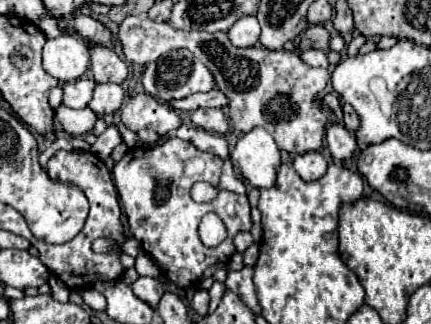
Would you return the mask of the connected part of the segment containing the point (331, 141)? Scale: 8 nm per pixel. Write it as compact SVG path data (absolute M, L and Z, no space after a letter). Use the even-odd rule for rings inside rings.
M331 124L327 128L327 148L335 160L351 160L357 154L357 140L343 124Z

